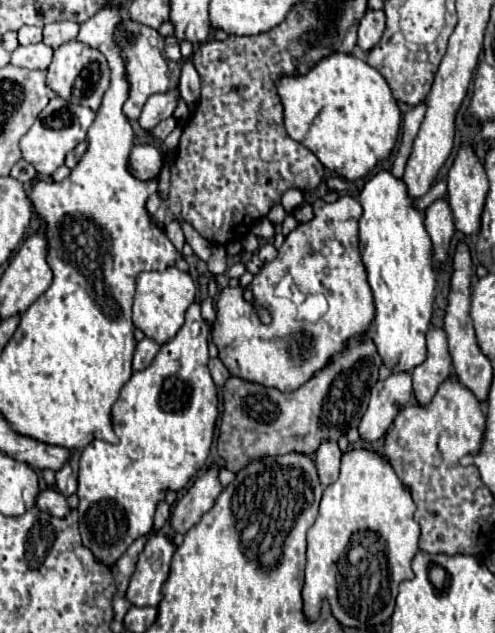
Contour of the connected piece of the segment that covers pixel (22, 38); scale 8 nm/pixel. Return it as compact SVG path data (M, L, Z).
M23 25L19 31L19 45L29 45L29 43L39 43L41 41L41 29L39 27L27 27Z

